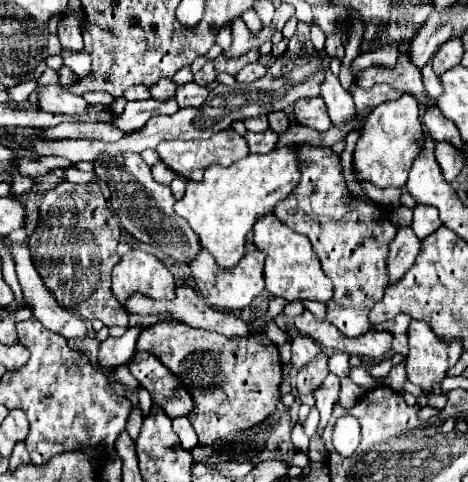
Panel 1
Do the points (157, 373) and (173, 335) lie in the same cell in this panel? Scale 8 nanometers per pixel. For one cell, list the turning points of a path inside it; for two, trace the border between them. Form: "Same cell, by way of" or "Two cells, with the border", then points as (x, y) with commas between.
Two cells, with the border (137, 350), (152, 353), (175, 376), (182, 380), (184, 387), (190, 392), (195, 401), (195, 413), (188, 417)

